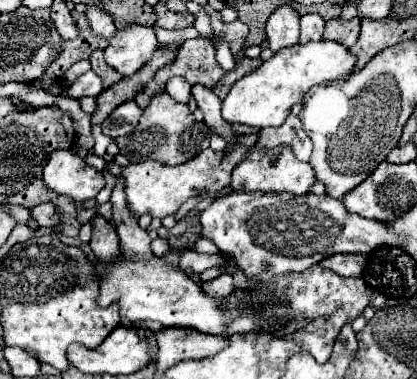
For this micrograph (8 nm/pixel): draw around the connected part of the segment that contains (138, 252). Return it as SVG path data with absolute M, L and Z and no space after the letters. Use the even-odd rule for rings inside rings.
M116 176L110 204L112 204L112 222L116 224L116 234L120 238L122 254L128 258L132 258L132 256L150 258L152 256L152 250L150 250L152 240L150 240L148 232L138 226L138 220L134 218L134 214L126 206L124 178L122 176Z

